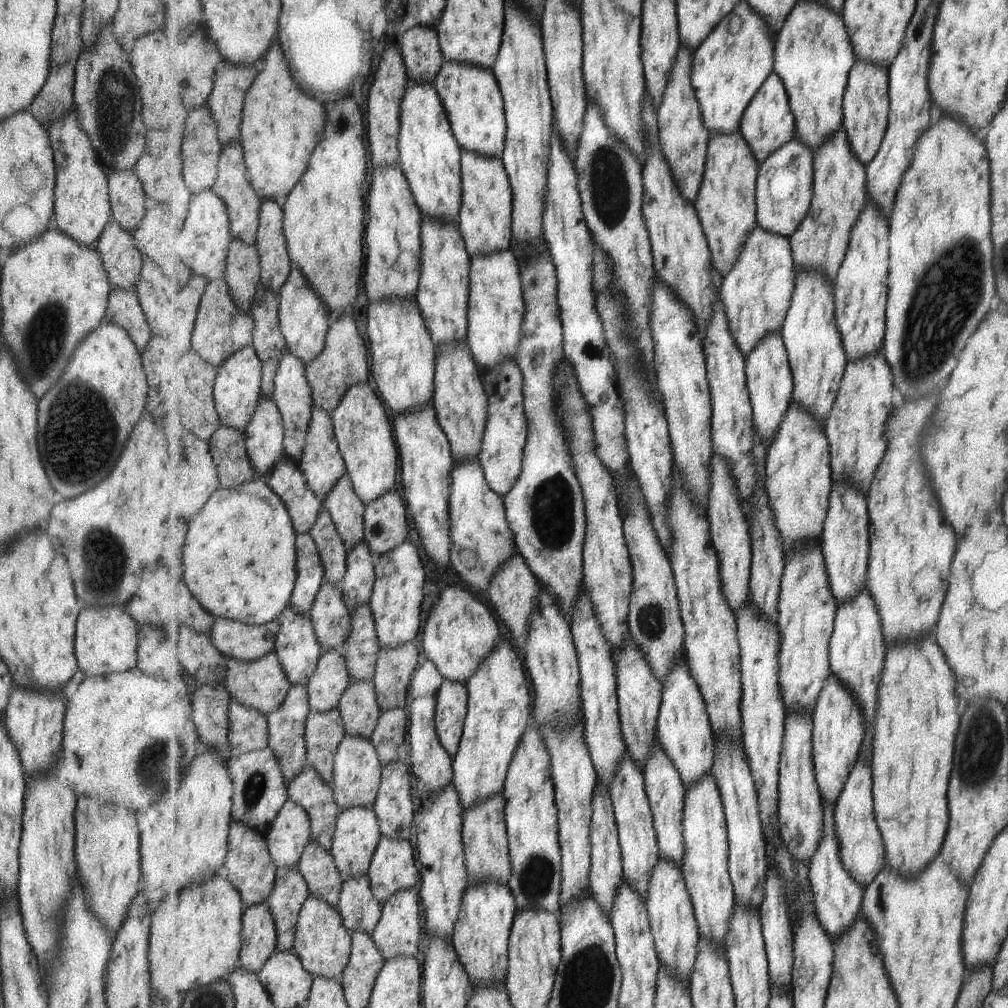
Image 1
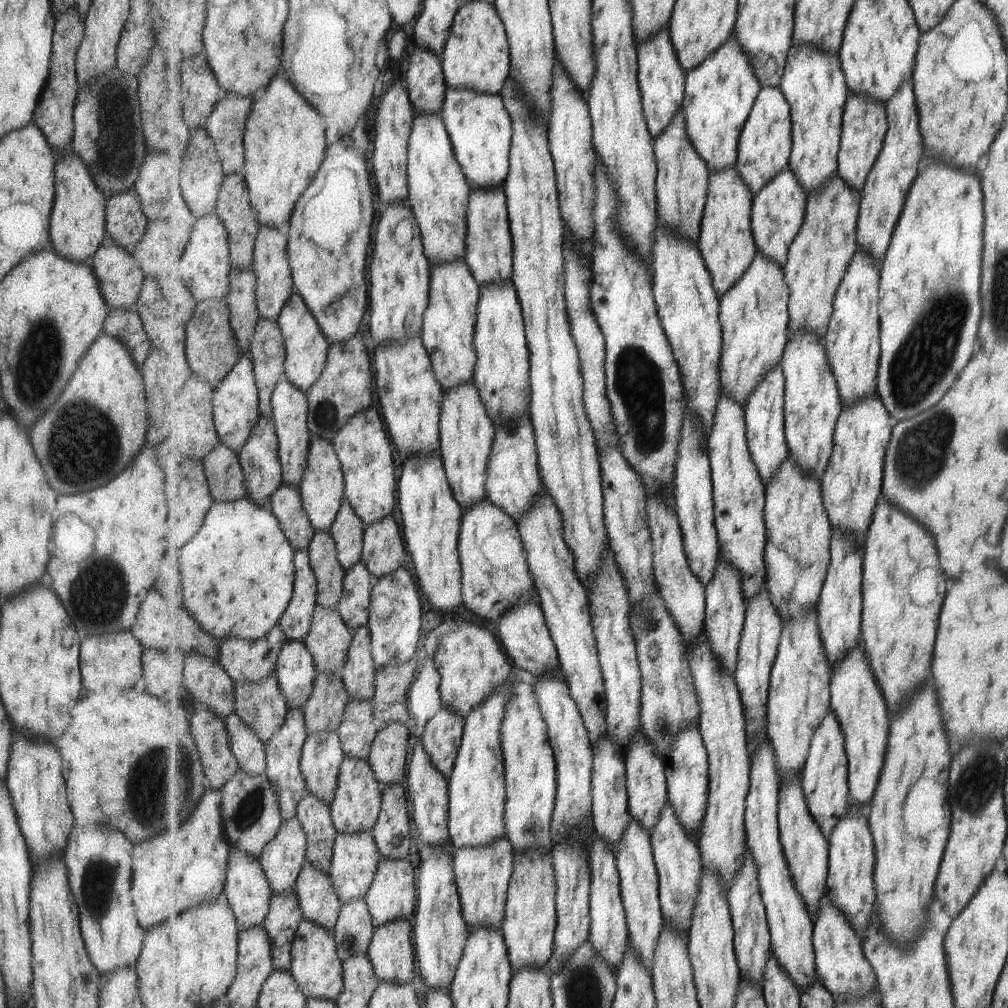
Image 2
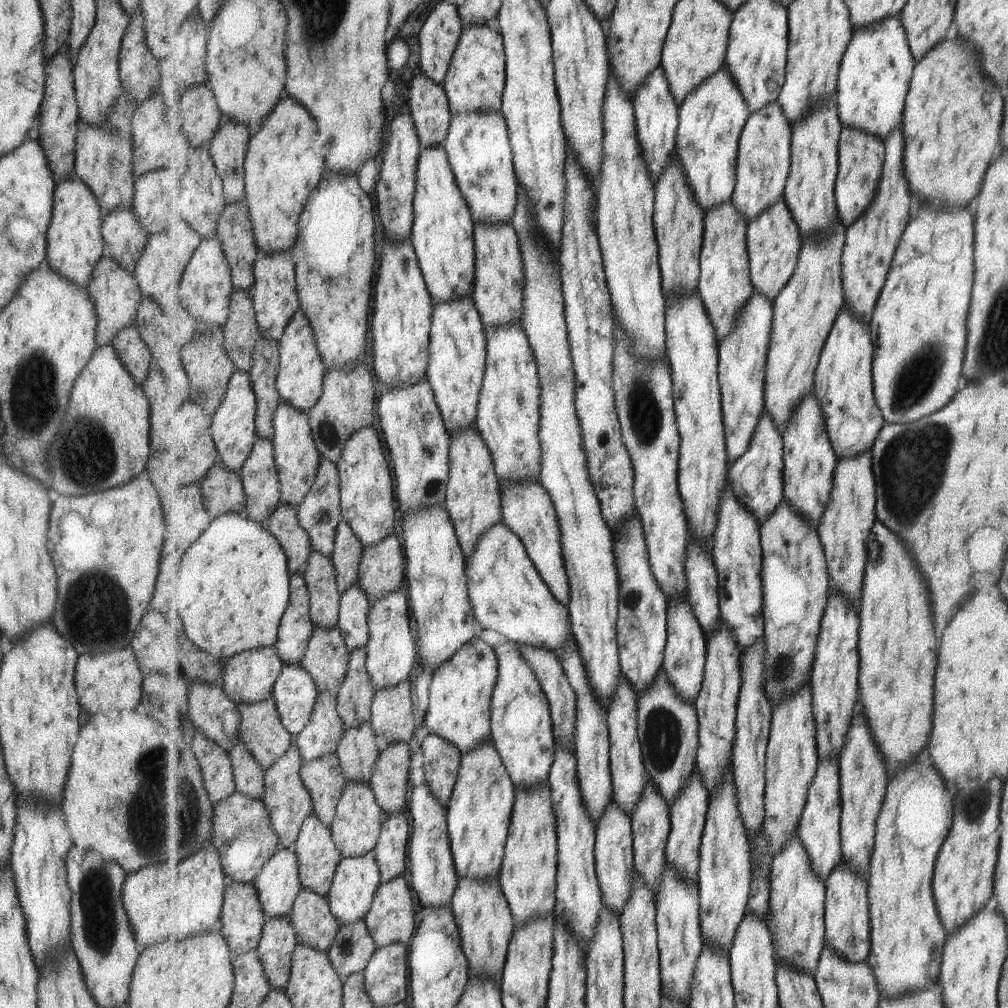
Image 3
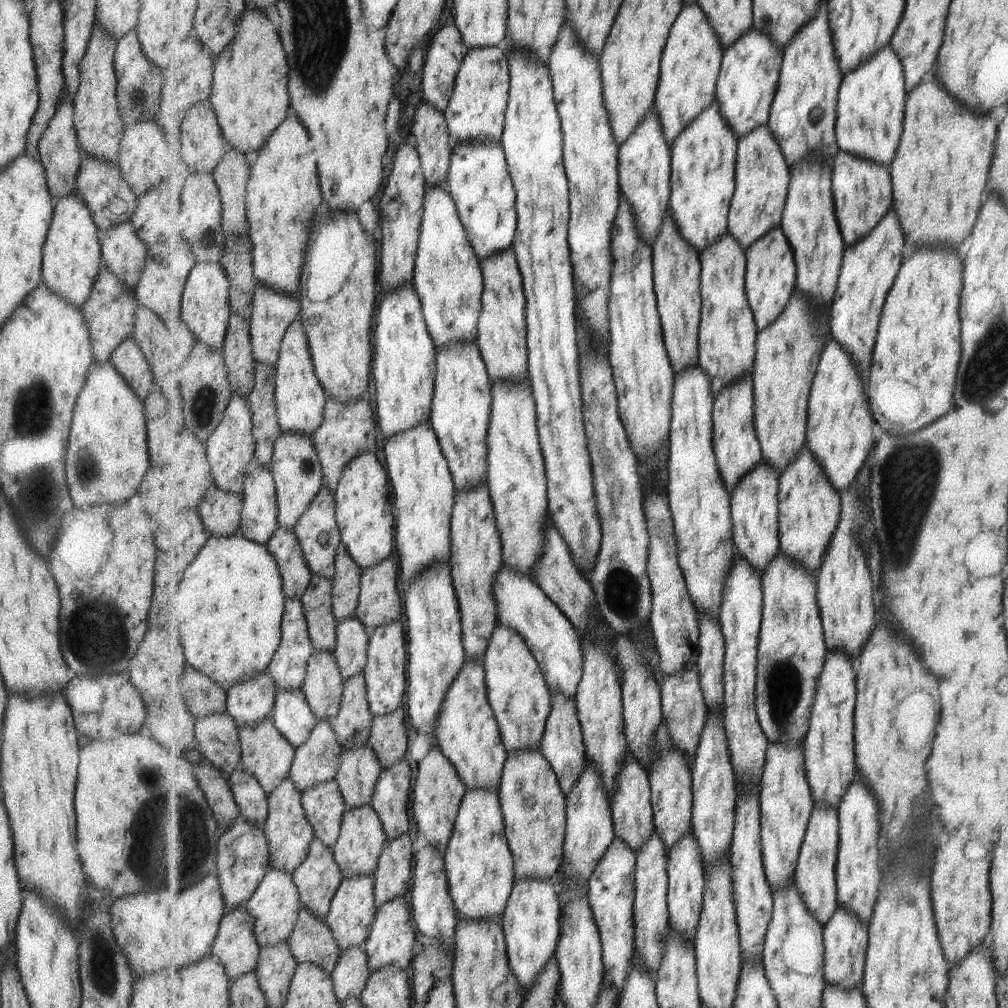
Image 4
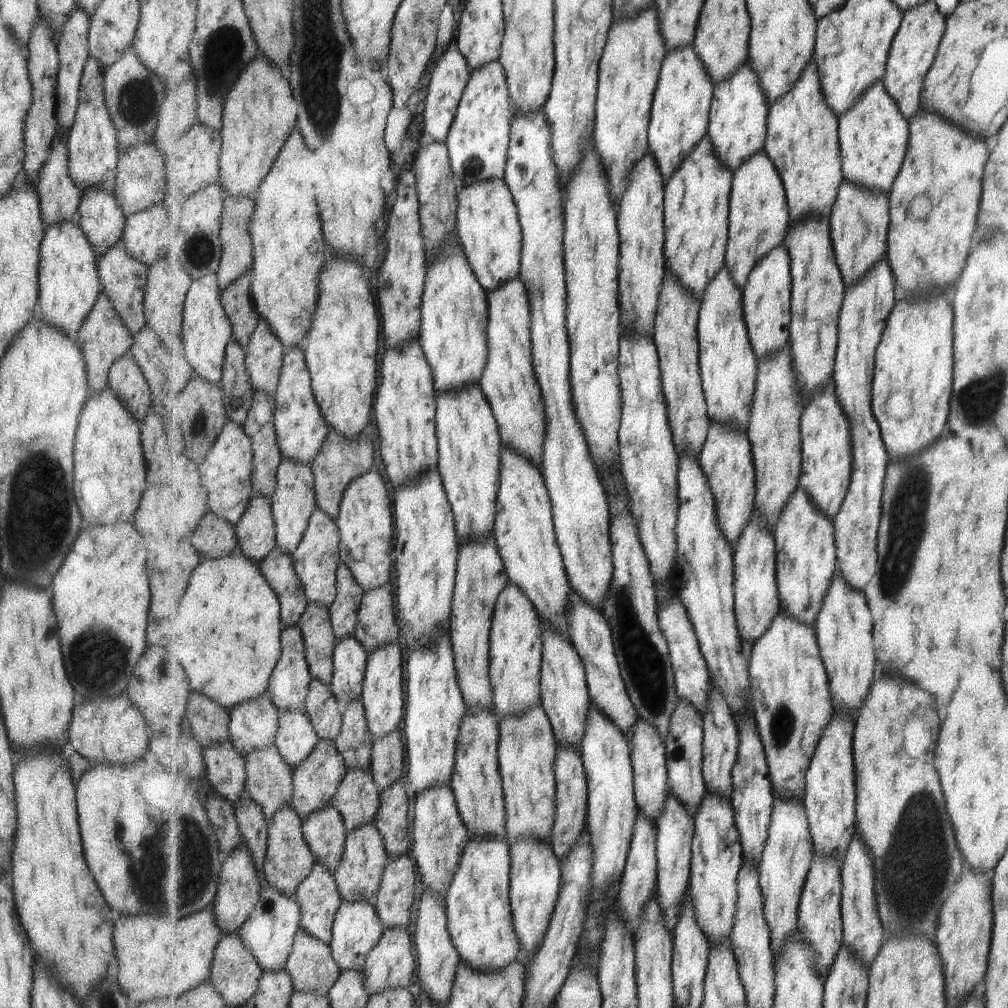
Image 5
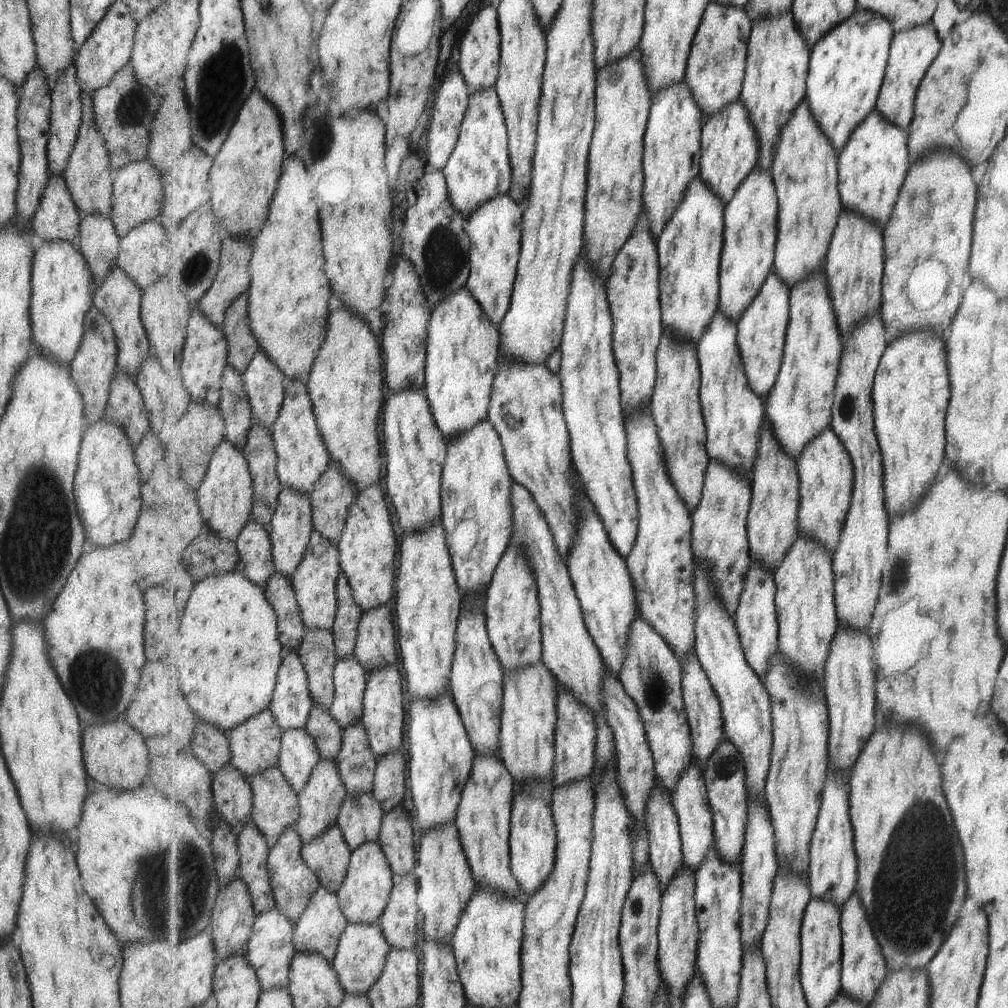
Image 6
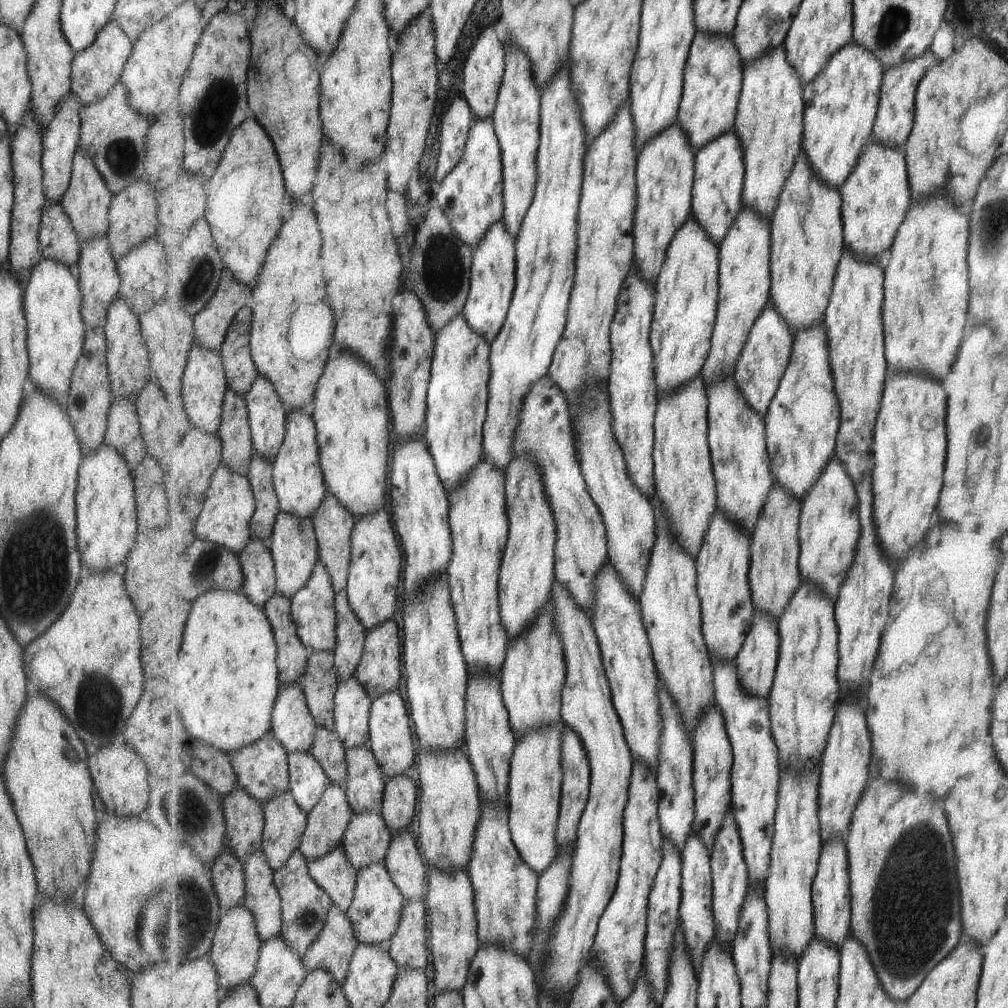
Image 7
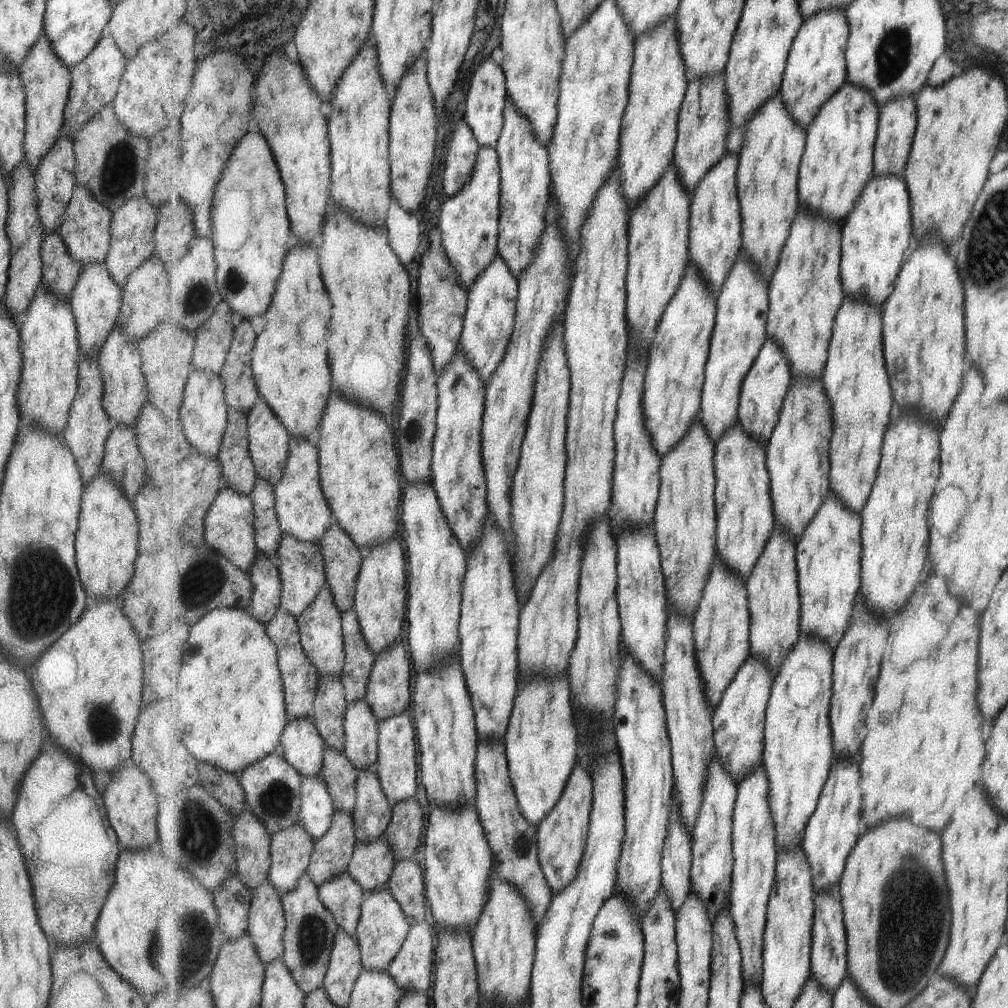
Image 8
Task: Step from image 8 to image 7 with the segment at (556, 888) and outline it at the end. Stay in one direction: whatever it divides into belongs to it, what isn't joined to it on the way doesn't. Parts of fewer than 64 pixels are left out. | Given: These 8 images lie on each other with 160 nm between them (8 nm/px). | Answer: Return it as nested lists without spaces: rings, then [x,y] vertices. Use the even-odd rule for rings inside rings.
[[[566,724],[562,744],[563,755],[563,784],[561,809],[557,828],[558,854],[557,858],[565,853],[572,845],[576,844],[578,826],[584,815],[587,803],[590,800],[590,788],[592,783],[592,768],[587,756],[586,748],[579,738],[578,732]]]

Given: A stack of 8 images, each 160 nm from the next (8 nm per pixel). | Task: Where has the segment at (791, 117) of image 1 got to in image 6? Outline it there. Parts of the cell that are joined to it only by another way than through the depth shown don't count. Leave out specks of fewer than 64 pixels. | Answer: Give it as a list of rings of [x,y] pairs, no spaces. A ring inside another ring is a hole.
[[[757,169],[737,189],[733,200],[726,206],[726,232],[720,269],[719,309],[735,323],[758,297],[767,277],[774,270],[778,245],[778,194],[769,171]]]

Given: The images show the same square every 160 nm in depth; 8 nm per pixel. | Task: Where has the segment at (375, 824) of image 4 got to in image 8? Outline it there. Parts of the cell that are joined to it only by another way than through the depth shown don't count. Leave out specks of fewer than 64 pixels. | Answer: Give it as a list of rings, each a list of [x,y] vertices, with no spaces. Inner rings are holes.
[[[388,888],[369,891],[362,906],[356,939],[362,952],[362,965],[365,971],[387,971],[398,957],[411,930],[411,924],[403,907],[395,900]]]

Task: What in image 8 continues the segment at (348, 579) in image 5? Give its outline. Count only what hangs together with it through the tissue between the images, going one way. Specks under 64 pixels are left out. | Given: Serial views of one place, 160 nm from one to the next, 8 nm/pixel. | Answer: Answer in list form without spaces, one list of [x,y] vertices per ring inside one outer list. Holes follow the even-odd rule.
[[[357,611],[343,613],[342,627],[346,643],[346,665],[341,678],[346,690],[346,701],[353,704],[366,697],[377,656],[364,637]]]

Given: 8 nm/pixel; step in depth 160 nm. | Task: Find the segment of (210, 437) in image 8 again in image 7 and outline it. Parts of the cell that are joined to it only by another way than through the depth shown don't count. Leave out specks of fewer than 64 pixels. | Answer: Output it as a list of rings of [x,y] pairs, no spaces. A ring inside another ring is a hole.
[[[195,343],[182,378],[182,388],[185,408],[193,427],[215,435],[222,425],[223,405],[228,389],[222,353],[200,347]]]

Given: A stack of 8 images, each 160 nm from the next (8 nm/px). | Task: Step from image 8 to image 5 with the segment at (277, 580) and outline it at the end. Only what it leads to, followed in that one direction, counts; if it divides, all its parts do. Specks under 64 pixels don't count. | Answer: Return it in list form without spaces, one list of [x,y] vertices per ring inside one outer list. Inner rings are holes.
[[[253,496],[247,512],[236,524],[238,544],[248,559],[261,564],[278,546],[274,510],[270,499]]]

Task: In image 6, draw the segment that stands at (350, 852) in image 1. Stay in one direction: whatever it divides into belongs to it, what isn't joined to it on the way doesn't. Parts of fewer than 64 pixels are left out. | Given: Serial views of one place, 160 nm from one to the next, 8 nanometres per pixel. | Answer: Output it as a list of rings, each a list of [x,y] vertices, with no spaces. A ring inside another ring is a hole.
[[[349,923],[341,937],[338,953],[334,960],[334,967],[338,971],[344,990],[353,995],[367,996],[382,977],[391,951],[392,946],[386,939],[386,935],[383,934],[379,923]]]

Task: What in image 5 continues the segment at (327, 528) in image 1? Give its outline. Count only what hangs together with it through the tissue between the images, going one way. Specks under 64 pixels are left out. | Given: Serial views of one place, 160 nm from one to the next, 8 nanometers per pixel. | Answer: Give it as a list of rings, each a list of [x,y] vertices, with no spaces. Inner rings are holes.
[[[310,604],[298,622],[306,642],[306,657],[315,681],[332,685],[334,652],[338,639],[331,622],[330,608]]]

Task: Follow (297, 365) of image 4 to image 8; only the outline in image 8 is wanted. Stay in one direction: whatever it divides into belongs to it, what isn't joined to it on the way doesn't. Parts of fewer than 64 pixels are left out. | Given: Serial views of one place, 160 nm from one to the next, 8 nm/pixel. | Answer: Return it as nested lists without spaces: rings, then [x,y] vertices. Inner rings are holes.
[[[307,439],[294,441],[282,481],[275,487],[276,510],[282,531],[295,539],[322,544],[333,522],[333,512],[322,489],[320,450]]]

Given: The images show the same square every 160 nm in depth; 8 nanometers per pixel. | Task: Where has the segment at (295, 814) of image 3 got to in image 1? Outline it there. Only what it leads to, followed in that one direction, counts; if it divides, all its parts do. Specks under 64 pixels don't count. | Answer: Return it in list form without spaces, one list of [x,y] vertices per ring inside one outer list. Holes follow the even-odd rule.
[[[293,685],[290,688],[290,693],[286,696],[286,701],[275,712],[267,716],[270,726],[269,748],[278,756],[287,786],[309,768],[306,747],[306,720],[311,712],[310,696],[306,686]]]

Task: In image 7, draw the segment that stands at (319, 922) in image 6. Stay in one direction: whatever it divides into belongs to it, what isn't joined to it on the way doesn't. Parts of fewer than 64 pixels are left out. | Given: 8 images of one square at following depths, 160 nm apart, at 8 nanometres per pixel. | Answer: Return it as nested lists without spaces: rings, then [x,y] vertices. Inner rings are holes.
[[[337,905],[329,911],[326,925],[313,943],[303,962],[309,973],[323,969],[343,983],[350,971],[350,962],[359,946],[350,918]]]

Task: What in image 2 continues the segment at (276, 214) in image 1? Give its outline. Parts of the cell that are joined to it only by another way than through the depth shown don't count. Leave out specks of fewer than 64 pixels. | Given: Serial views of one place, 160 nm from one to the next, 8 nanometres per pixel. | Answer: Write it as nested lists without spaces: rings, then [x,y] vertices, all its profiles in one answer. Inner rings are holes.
[[[260,227],[253,271],[258,278],[258,309],[263,318],[278,324],[282,310],[295,294],[294,273],[290,265],[288,254],[288,235],[281,234],[277,228]]]

